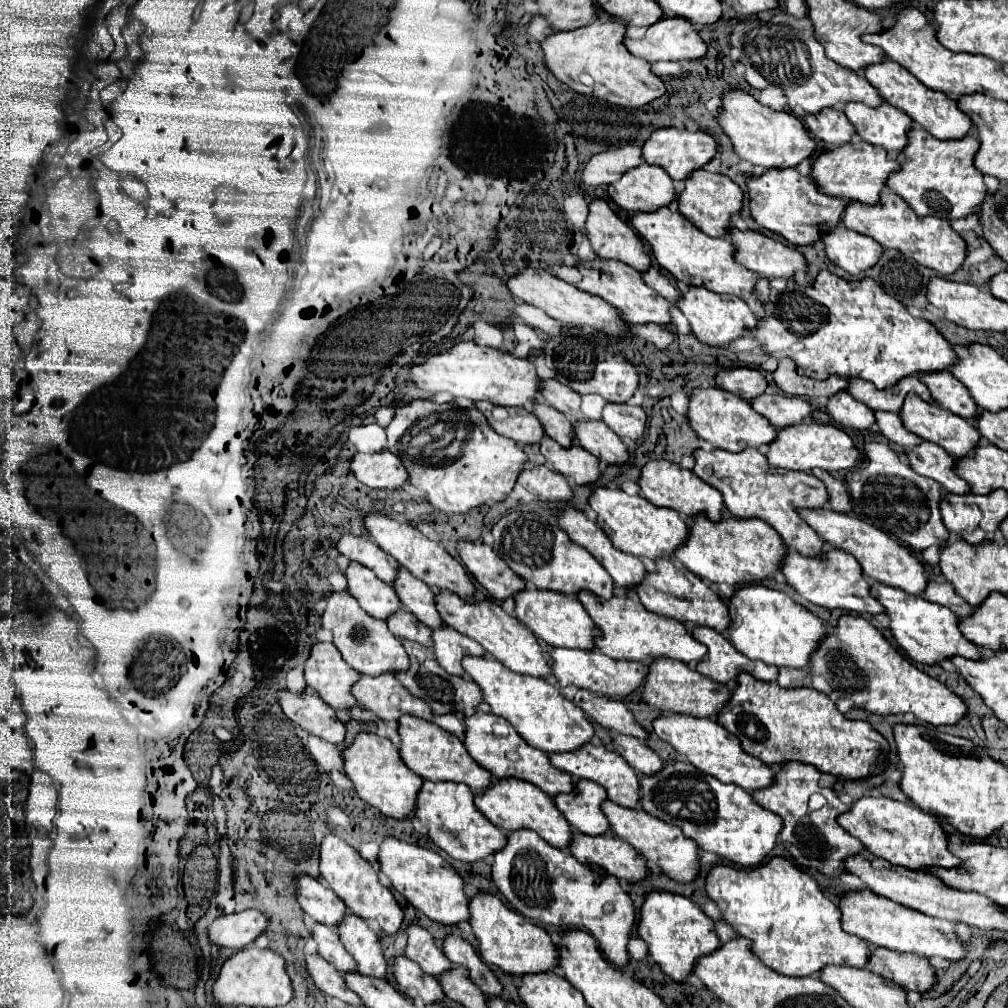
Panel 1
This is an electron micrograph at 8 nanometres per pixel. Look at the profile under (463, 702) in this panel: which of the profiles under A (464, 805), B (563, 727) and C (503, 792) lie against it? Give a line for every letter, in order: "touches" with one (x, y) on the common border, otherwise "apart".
A: apart
B: touches (478, 686)
C: apart

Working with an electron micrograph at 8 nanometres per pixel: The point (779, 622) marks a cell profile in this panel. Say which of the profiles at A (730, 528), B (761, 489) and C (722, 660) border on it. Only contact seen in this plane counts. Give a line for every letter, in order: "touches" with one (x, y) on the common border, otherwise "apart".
A: touches (747, 583)
B: apart
C: touches (751, 658)

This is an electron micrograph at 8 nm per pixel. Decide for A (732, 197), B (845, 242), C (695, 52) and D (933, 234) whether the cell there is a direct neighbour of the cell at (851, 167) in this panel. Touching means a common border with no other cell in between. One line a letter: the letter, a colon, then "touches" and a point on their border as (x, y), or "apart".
A: apart
B: apart
C: apart
D: touches (867, 204)

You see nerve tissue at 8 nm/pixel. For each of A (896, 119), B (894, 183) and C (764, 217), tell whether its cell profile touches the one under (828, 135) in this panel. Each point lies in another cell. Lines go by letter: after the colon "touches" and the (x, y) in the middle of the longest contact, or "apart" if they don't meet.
A: touches (850, 122)
B: apart
C: apart

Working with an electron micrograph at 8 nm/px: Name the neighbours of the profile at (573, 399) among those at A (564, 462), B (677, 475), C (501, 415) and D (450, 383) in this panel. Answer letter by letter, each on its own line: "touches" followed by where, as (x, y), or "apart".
A: apart
B: apart
C: apart
D: touches (541, 390)

